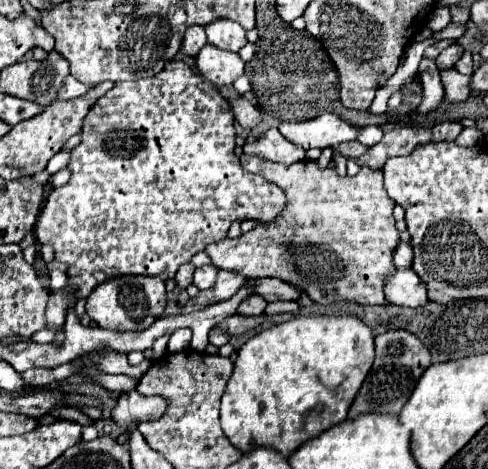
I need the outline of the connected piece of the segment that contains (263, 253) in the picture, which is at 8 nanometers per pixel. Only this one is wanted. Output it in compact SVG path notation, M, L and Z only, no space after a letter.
M240 156L244 170L264 176L266 180L278 184L288 198L288 204L280 218L272 224L256 224L254 230L246 232L240 238L224 238L206 248L206 254L212 258L214 266L220 270L240 272L246 278L280 278L294 284L306 292L318 304L334 302L360 302L368 306L386 306L384 284L388 274L396 272L392 262L392 252L400 244L400 232L396 230L396 220L392 216L394 200L386 194L382 184L382 172L362 168L356 176L340 178L334 168L320 170L314 162L304 160L296 164L276 164L262 156Z

